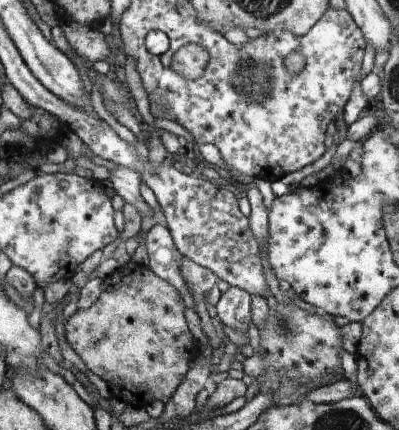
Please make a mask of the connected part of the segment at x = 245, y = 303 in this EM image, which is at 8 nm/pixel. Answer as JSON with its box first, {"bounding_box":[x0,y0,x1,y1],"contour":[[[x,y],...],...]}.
{"bounding_box":[215,287,251,335],"contour":[[[230,287],[221,294],[215,305],[218,318],[222,324],[247,335],[251,321],[251,294],[238,287]]]}

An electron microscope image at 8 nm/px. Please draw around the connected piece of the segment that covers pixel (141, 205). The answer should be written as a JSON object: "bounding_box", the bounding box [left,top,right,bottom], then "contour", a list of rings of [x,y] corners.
{"bounding_box":[109,165,153,217],"contour":[[[116,165],[116,167],[109,170],[109,173],[109,180],[112,182],[117,194],[128,204],[135,206],[141,217],[143,215],[150,216],[153,210],[140,195],[141,176],[137,170],[132,167]]]}

